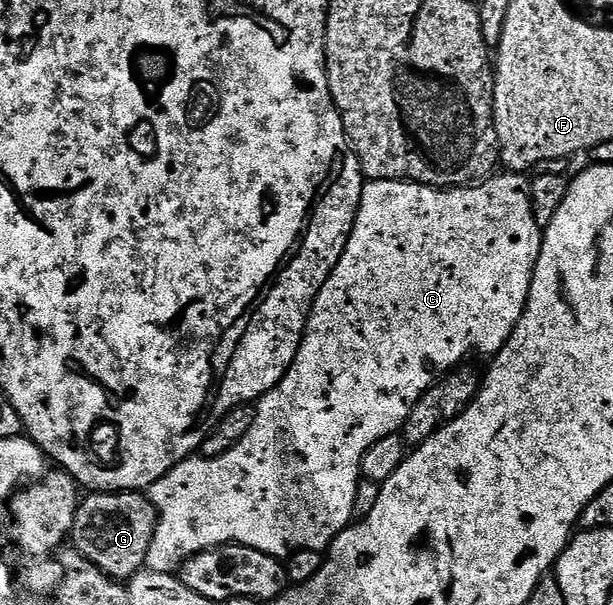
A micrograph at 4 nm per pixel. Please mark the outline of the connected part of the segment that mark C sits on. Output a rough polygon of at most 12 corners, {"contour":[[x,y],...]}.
{"contour":[[530,181],[362,187],[295,362],[147,489],[148,571],[324,553],[363,454],[511,338]]}

